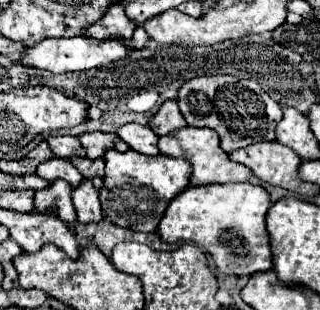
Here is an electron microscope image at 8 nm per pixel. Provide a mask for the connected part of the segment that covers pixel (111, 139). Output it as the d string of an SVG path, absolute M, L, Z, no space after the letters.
M87 132L81 134L79 140L87 150L87 158L103 158L107 150L125 152L129 148L117 134L105 134L105 132Z

